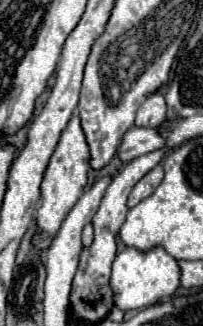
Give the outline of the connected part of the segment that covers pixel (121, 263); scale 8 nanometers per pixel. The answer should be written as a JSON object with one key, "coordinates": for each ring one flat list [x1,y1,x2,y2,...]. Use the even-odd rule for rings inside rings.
{"coordinates":[[154,246,150,250,126,248,114,260,110,284,114,290,116,306,122,310,138,310,152,304,166,304,180,288,180,266,178,260,172,258,162,246]]}

